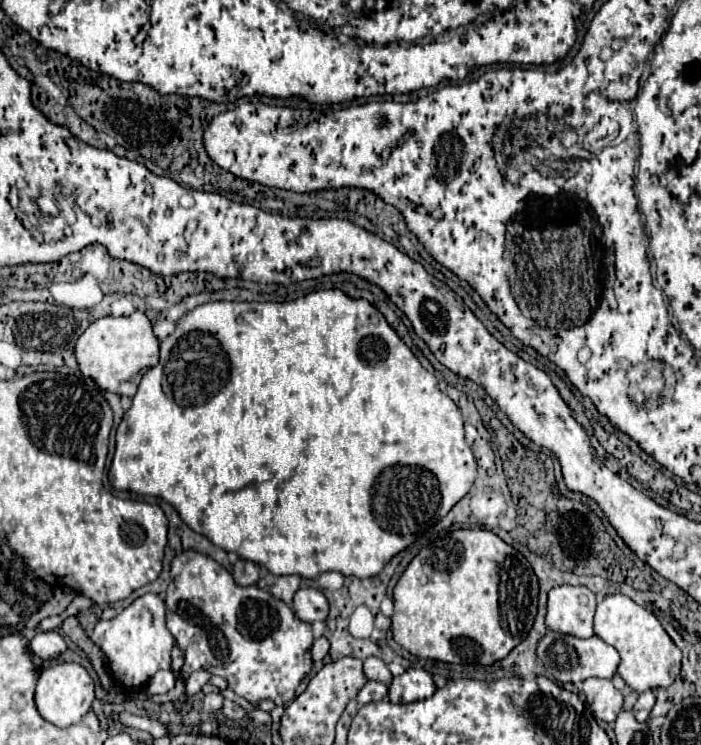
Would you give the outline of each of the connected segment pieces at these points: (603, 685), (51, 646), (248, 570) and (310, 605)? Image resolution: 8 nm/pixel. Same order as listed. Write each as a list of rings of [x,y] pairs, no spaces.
[[[590,678],[584,682],[584,696],[594,716],[612,726],[616,720],[616,714],[622,710],[622,702],[624,702],[622,692],[616,690],[610,680]]]
[[[50,630],[50,632],[38,632],[30,640],[30,650],[34,652],[34,656],[42,660],[50,660],[50,658],[60,656],[66,650],[66,644],[58,632]]]
[[[238,560],[234,566],[234,580],[240,584],[240,586],[250,586],[250,584],[256,584],[258,578],[260,578],[260,566],[250,562],[250,560]]]
[[[300,588],[294,596],[294,612],[302,622],[326,620],[328,616],[328,600],[320,590]]]

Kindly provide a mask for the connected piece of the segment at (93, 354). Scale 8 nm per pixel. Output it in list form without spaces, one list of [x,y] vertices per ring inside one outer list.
[[[142,310],[130,316],[104,316],[94,320],[76,342],[76,360],[80,372],[92,378],[102,390],[118,396],[134,396],[142,374],[158,364],[158,338]]]

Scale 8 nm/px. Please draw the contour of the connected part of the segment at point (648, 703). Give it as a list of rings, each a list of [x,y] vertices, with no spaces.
[[[646,690],[646,692],[642,692],[638,696],[638,700],[636,700],[634,708],[632,708],[632,712],[634,712],[634,716],[636,716],[638,722],[646,722],[648,714],[650,714],[650,710],[654,706],[654,702],[656,702],[656,696],[654,696],[652,690]]]

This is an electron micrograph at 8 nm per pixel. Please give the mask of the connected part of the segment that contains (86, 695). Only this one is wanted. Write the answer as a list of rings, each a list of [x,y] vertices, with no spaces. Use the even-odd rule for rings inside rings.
[[[62,662],[48,666],[40,672],[40,680],[36,684],[36,706],[44,720],[64,728],[82,720],[82,716],[90,710],[94,702],[94,680],[88,670],[78,662]]]

